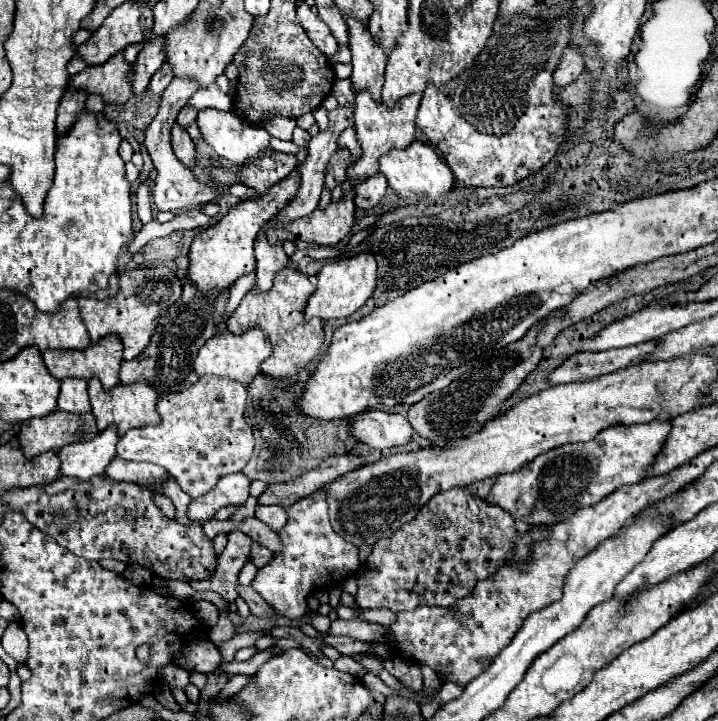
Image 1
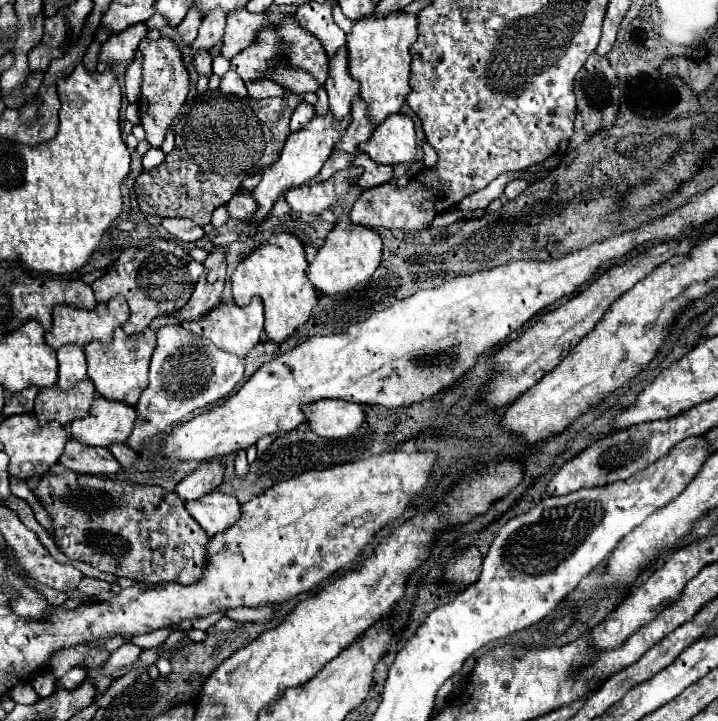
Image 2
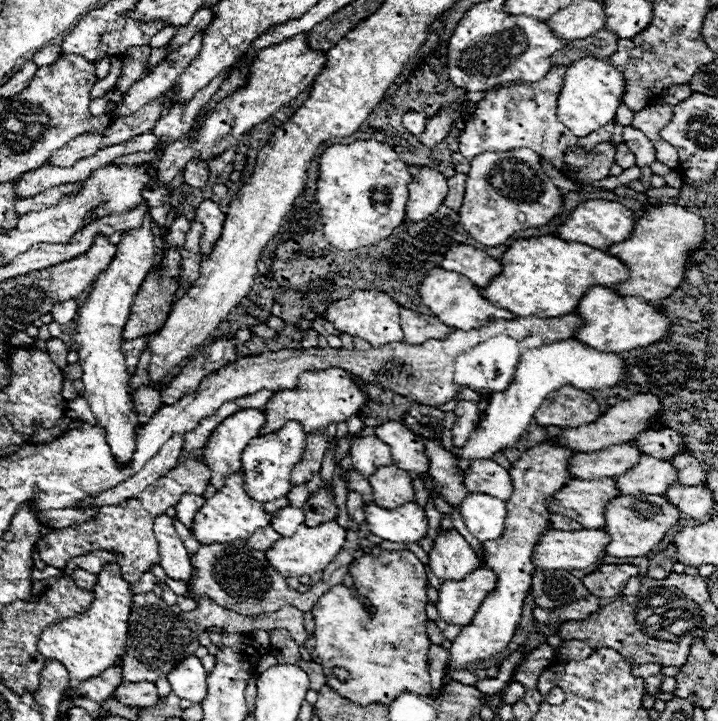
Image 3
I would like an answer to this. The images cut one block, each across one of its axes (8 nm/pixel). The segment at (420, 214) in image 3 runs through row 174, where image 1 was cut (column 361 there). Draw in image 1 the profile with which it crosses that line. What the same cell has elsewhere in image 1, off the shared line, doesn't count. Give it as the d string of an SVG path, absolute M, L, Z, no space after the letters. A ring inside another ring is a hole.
M366 410L350 420L350 436L358 442L370 444L376 450L384 450L408 444L414 436L414 430L400 414Z

